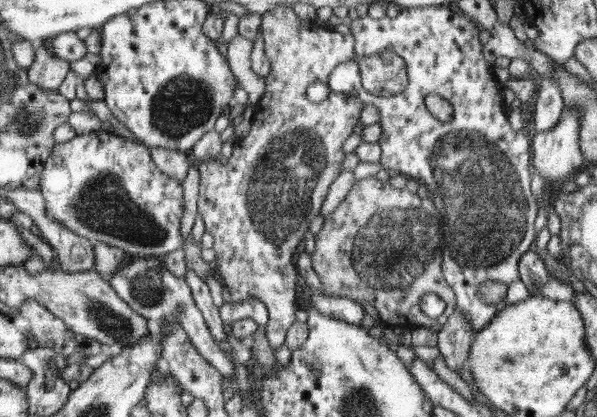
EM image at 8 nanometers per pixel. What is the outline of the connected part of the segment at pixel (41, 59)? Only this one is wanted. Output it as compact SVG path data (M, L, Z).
M50 39L43 41L42 45L36 49L35 59L31 67L27 69L27 75L33 85L45 91L55 91L61 87L61 83L70 70L70 62L53 55L48 43Z

